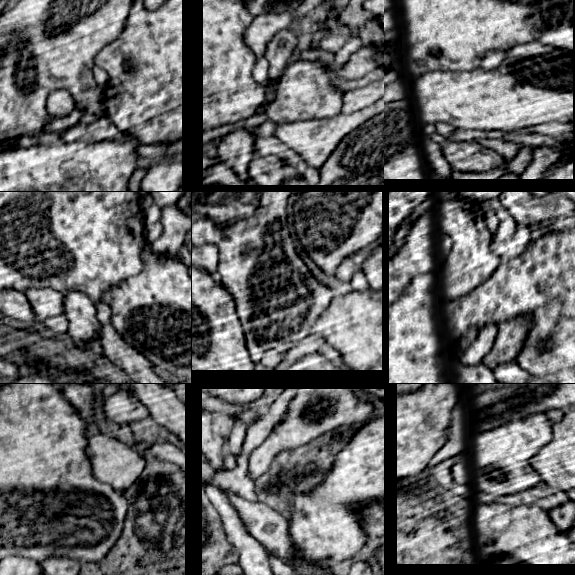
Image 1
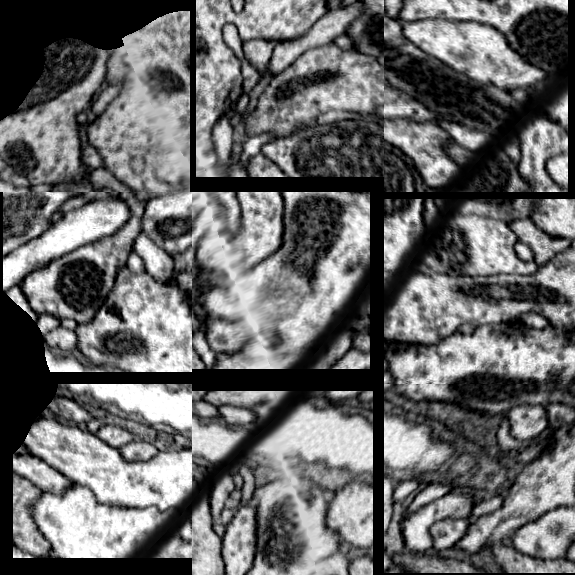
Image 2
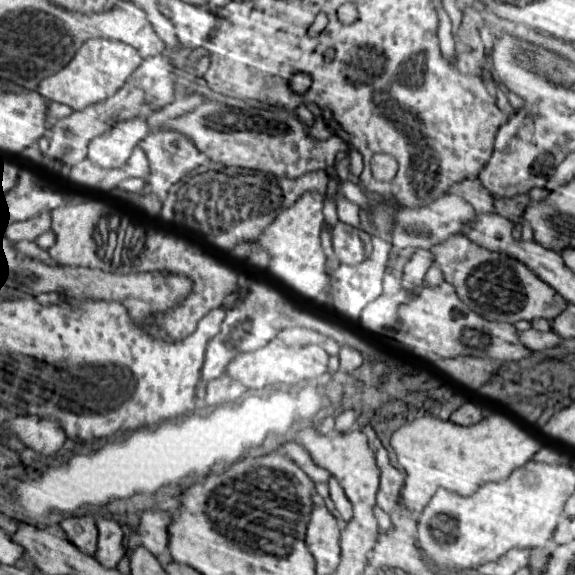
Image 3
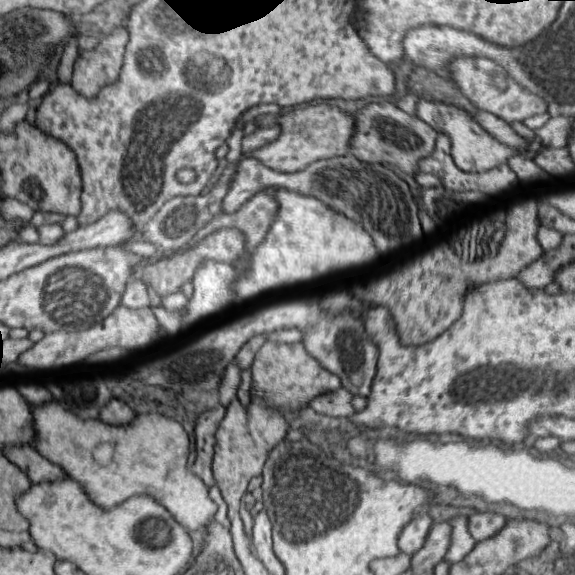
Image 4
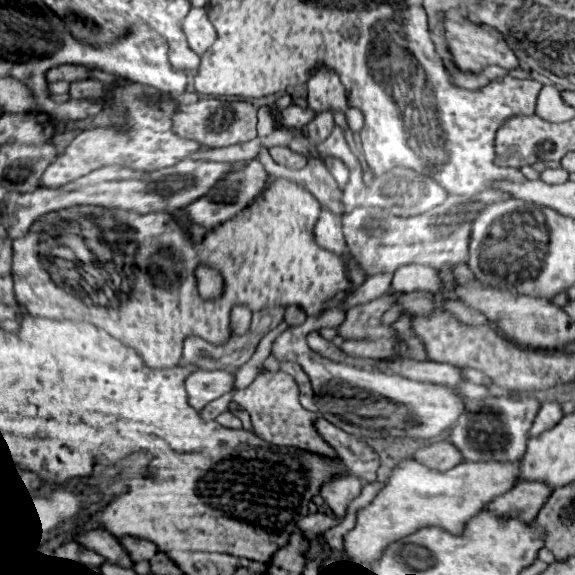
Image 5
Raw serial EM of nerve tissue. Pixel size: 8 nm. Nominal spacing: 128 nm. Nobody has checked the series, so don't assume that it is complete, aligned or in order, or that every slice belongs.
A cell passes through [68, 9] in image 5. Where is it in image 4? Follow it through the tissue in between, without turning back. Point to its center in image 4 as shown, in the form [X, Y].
[519, 7]

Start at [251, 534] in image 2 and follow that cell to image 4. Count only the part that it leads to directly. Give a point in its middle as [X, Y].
[262, 536]

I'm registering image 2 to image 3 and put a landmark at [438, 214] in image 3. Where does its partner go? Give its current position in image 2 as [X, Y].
[138, 208]

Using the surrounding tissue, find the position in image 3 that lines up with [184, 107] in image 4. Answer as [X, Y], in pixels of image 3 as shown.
[384, 98]

